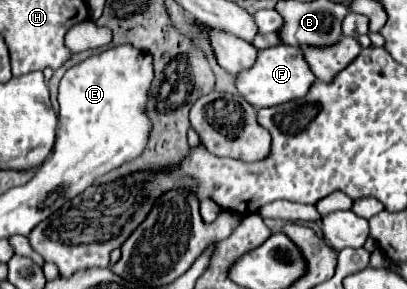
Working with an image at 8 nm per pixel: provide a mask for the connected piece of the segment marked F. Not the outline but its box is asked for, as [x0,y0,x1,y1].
[236,44,316,108]

